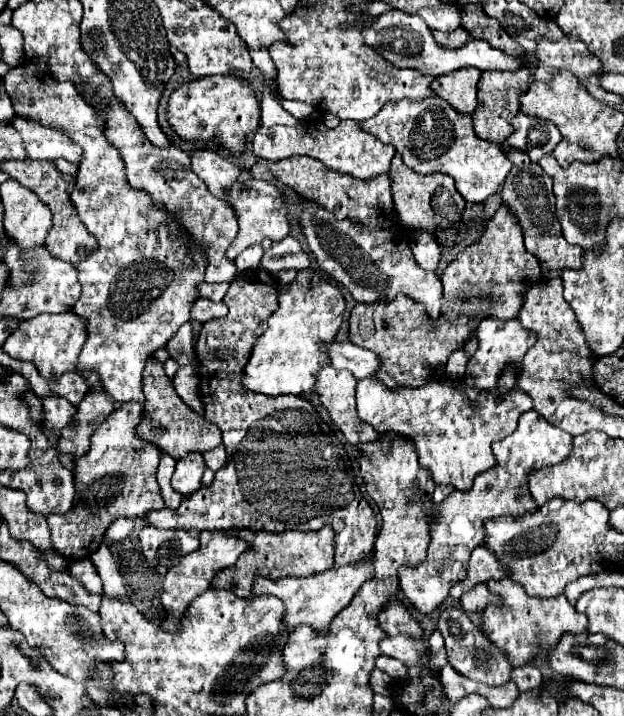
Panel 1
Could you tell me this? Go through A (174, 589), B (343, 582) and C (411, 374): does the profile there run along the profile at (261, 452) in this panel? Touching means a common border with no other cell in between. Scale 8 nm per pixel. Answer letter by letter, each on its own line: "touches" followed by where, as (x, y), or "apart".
A: touches (210, 530)
B: touches (354, 563)
C: apart

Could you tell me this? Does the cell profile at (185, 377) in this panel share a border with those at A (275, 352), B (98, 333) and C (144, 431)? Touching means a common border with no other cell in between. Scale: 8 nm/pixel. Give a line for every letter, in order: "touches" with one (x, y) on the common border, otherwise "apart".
A: apart
B: apart
C: touches (184, 402)

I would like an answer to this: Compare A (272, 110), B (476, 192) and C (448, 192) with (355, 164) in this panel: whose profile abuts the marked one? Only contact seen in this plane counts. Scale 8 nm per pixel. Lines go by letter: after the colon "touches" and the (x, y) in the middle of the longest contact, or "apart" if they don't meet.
A: touches (280, 124)
B: touches (376, 137)
C: touches (391, 163)

